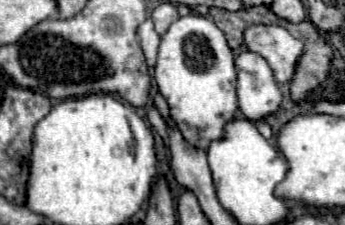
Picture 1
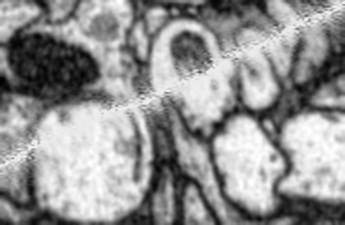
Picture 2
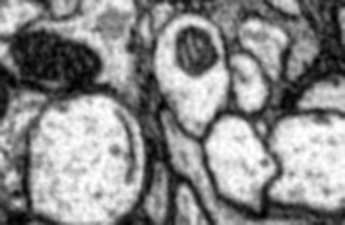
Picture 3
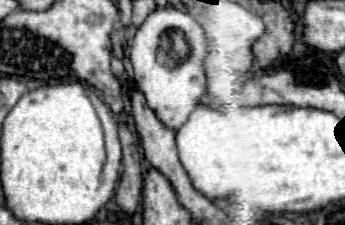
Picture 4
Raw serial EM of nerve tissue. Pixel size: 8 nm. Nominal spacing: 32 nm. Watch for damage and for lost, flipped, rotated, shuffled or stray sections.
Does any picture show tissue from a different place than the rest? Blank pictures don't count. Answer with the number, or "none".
none

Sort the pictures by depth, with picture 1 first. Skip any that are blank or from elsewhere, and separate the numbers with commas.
1, 2, 3, 4

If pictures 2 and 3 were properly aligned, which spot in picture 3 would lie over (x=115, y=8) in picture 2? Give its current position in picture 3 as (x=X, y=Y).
(x=121, y=5)

